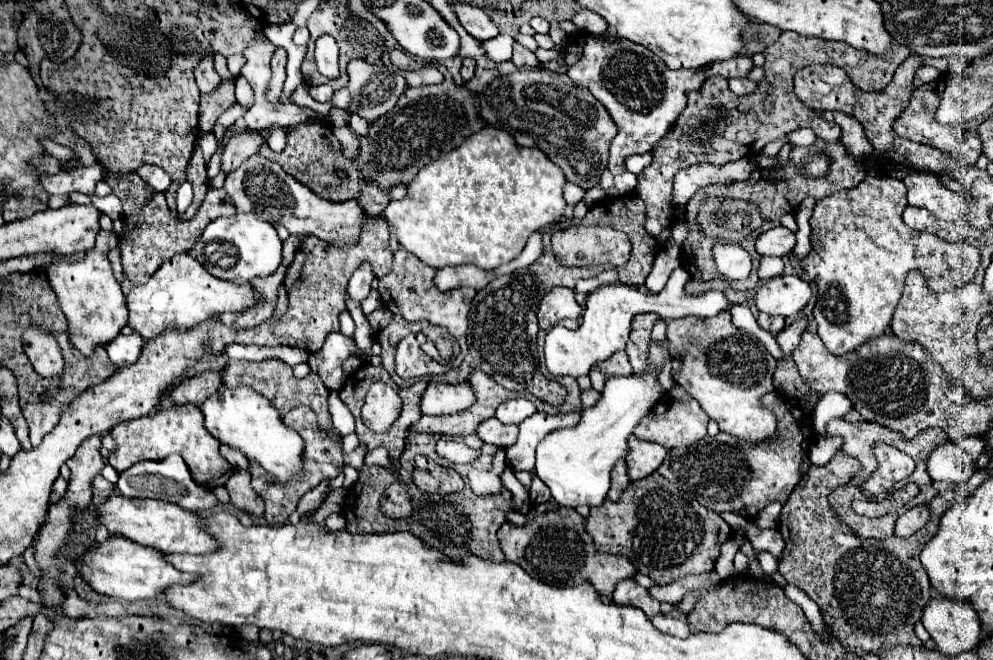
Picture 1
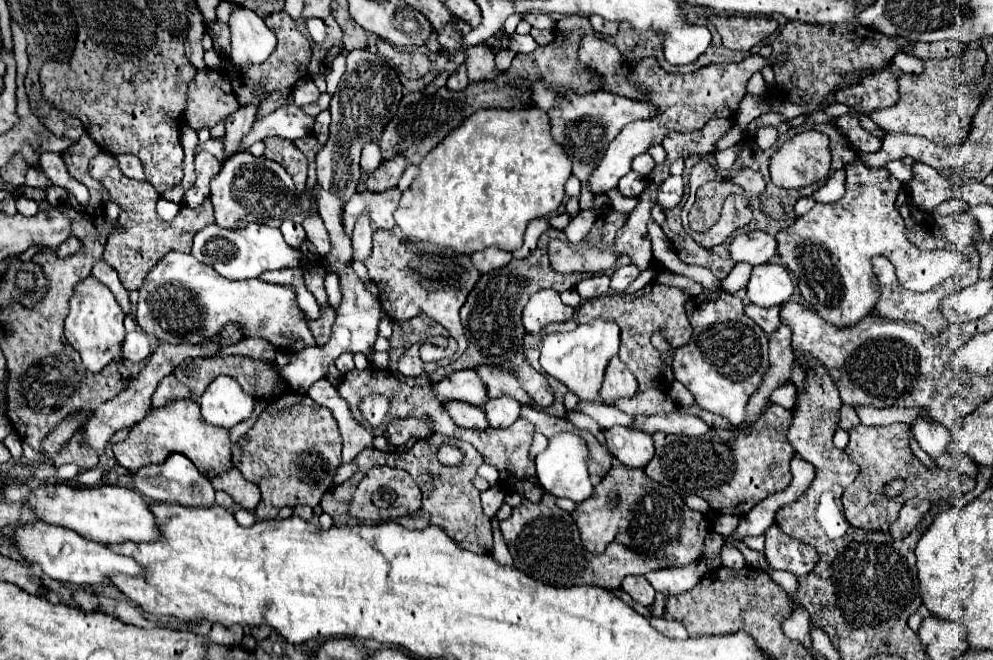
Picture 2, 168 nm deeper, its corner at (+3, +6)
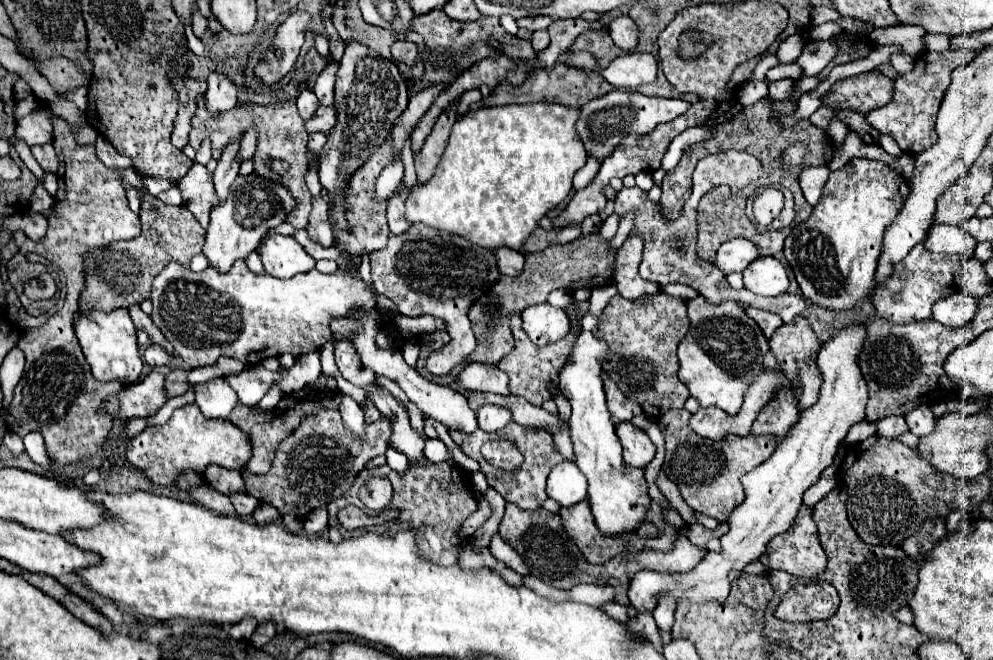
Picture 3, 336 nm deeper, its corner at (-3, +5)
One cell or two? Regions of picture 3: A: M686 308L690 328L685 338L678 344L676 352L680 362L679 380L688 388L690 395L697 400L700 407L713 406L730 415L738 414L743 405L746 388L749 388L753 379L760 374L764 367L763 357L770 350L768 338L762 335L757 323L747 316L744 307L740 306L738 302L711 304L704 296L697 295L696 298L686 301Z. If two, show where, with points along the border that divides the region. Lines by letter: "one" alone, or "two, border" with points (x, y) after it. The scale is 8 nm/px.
A: one

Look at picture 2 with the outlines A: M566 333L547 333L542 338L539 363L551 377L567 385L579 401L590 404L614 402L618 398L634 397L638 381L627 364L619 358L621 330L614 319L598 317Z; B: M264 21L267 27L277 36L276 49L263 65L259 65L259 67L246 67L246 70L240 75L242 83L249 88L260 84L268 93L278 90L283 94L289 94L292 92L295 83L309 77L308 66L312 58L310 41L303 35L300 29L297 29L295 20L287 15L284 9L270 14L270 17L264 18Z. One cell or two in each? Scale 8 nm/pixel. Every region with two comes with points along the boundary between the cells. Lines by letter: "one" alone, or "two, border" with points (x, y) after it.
A: two, border (617, 354), (608, 361), (603, 372), (599, 388), (599, 397), (603, 402)
B: one

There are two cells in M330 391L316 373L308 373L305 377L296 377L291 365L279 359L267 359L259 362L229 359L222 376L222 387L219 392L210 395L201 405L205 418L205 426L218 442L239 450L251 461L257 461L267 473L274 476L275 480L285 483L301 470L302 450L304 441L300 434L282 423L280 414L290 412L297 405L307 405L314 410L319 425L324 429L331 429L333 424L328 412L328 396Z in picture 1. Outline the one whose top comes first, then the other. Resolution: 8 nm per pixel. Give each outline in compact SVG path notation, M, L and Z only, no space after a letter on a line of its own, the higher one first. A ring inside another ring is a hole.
M229 359L222 376L222 387L234 388L248 386L256 393L270 401L279 414L290 412L297 405L307 405L314 410L319 425L324 429L331 429L333 424L330 412L328 412L328 396L330 391L324 385L322 379L316 373L308 373L305 377L296 377L291 365L287 365L279 359L267 359L259 362L247 360Z
M248 386L221 387L201 405L205 426L218 442L239 450L257 461L275 480L285 483L301 470L304 441L300 434L282 423L279 411Z

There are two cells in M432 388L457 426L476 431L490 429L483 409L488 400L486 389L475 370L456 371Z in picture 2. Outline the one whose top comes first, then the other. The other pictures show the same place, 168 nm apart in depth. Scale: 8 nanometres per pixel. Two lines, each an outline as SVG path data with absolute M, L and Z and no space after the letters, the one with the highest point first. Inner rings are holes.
M473 369L460 370L436 382L432 388L440 402L462 402L482 406L488 400L483 381Z
M445 402L444 406L451 419L459 427L476 431L490 429L483 405L476 406L467 402Z

